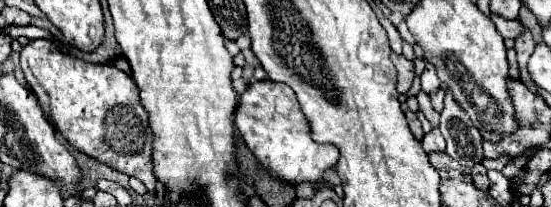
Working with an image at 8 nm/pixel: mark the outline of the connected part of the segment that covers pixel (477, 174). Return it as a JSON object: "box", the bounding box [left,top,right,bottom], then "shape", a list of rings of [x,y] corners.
{"box":[472,163,488,191],"shape":[[[482,163],[474,165],[472,167],[472,179],[474,179],[474,185],[480,189],[480,191],[488,191],[488,177],[486,177],[486,169]]]}

